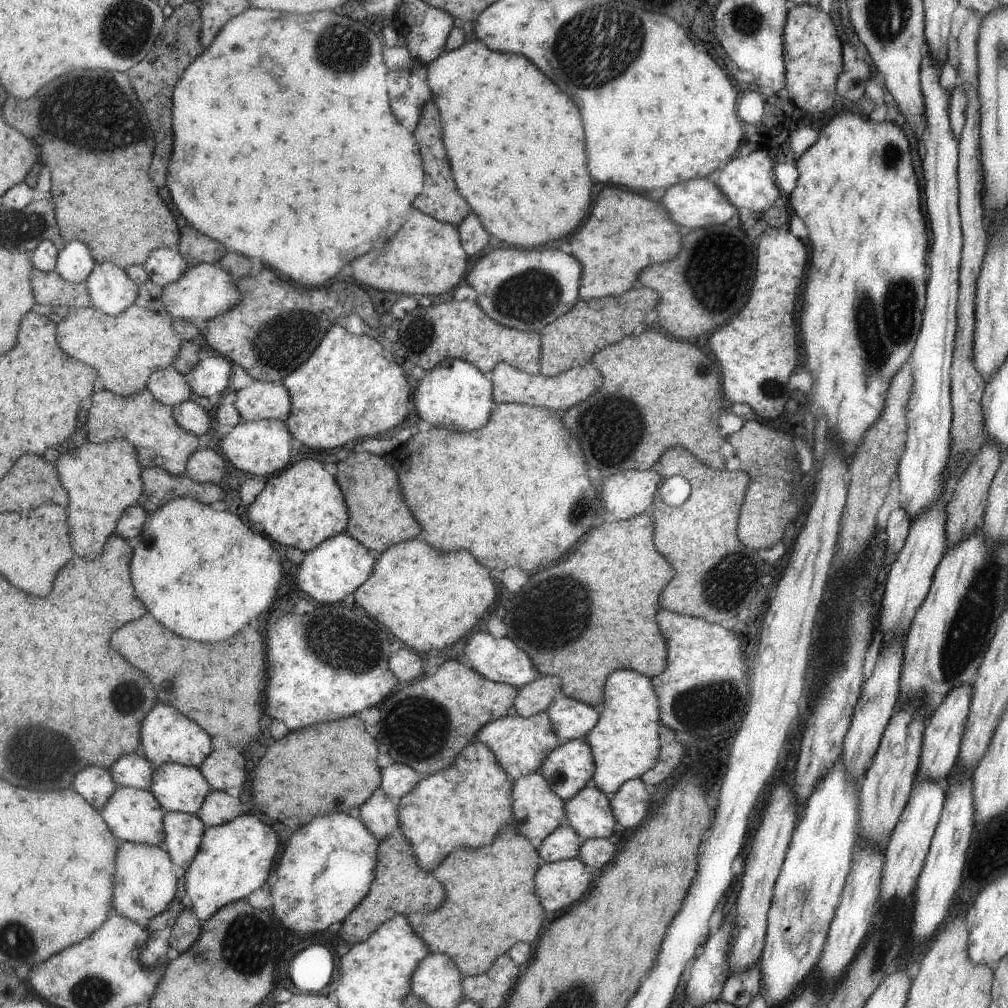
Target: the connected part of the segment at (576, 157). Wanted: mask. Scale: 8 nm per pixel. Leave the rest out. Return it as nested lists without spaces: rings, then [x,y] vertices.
[[[477,39],[462,44],[452,51],[444,50],[427,64],[427,68],[427,81],[433,92],[431,102],[436,104],[440,120],[445,120],[445,148],[449,148],[449,164],[453,164],[453,180],[457,180],[456,187],[459,188],[463,200],[469,200],[469,204],[473,204],[473,212],[479,216],[483,228],[501,242],[515,244],[523,249],[535,249],[535,246],[567,236],[583,220],[591,204],[591,178],[585,170],[587,160],[585,160],[583,126],[575,104],[549,78],[545,78],[527,57],[513,53],[493,52]]]

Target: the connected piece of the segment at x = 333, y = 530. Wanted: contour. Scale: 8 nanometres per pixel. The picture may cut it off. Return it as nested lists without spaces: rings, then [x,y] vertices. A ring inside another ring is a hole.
[[[302,459],[292,464],[280,474],[268,478],[265,490],[249,508],[249,518],[255,526],[259,526],[267,536],[274,539],[281,548],[295,547],[306,553],[315,551],[320,544],[341,533],[347,533],[350,521],[350,508],[344,490],[335,475],[325,471],[323,463],[313,459]]]

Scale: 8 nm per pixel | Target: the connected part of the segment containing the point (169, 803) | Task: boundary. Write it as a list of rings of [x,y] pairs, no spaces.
[[[165,763],[153,775],[150,791],[168,811],[197,815],[213,790],[199,767]]]

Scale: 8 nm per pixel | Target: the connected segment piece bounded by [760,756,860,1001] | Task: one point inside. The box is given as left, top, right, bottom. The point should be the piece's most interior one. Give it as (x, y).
(823, 845)

